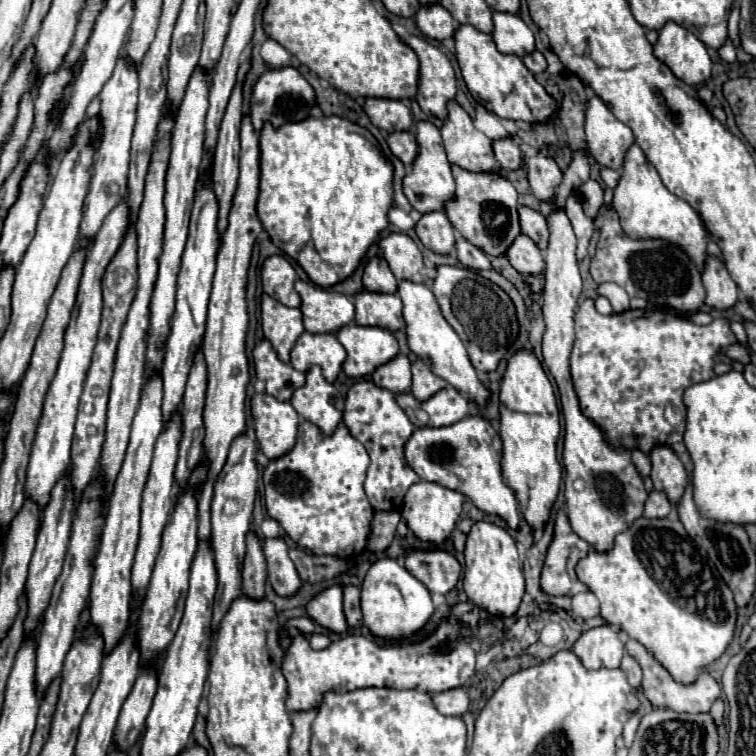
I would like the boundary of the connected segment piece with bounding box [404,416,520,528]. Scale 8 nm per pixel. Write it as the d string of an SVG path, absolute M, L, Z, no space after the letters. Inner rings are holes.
M466 416L444 428L416 428L404 446L410 468L428 482L438 482L446 488L468 496L474 506L488 514L498 514L510 528L518 528L520 510L516 494L502 478L502 440L498 432L482 416ZM488 430L488 436L486 436Z

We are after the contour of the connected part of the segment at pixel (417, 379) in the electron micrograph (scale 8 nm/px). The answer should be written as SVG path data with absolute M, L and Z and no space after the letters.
M418 358L412 364L412 388L410 388L410 392L422 402L422 400L428 400L432 394L436 394L442 388L446 388L446 380L432 374L432 370Z

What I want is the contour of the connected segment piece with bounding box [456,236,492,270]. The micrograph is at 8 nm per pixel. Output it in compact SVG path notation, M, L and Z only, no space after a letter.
M458 236L458 240L456 240L456 256L468 268L474 268L474 270L490 270L492 268L488 256L480 248L476 248L468 240L464 240L462 236Z

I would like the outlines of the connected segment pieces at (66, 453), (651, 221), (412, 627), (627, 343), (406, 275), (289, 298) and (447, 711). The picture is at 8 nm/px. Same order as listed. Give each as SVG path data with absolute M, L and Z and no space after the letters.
M120 202L106 216L100 232L96 234L92 248L86 254L82 280L80 280L80 288L78 288L78 296L76 296L76 308L72 310L70 324L64 332L62 358L60 358L56 376L46 392L44 410L42 410L42 418L40 418L40 424L36 430L36 440L32 446L28 472L26 472L24 494L26 494L26 498L32 496L32 500L36 500L36 504L40 504L40 508L44 508L44 504L48 504L48 496L52 494L52 484L56 484L56 480L60 480L60 476L64 476L64 472L68 470L68 464L70 464L70 446L72 446L72 438L74 438L78 400L80 400L80 394L84 388L86 372L90 368L90 358L92 358L92 350L96 346L96 334L98 334L100 314L102 314L100 280L102 280L102 274L104 274L108 262L112 260L112 256L116 254L116 250L122 242L126 226L128 226L128 208L126 208L126 202Z
M632 144L624 156L622 176L614 188L612 206L620 216L620 224L630 238L662 238L684 248L702 270L706 258L706 228L698 212L676 194L668 192L656 168L646 160L638 144Z
M382 558L370 566L361 586L360 607L364 624L374 636L380 638L410 636L412 632L420 630L434 612L428 588L392 558Z
M584 300L576 314L580 316L576 316L576 340L570 356L570 368L582 412L604 430L610 444L624 444L630 450L640 448L646 454L656 442L670 444L682 460L686 472L692 472L690 454L682 444L686 424L668 424L668 420L664 418L664 410L670 404L684 408L684 390L714 376L714 356L720 348L736 342L736 336L730 330L730 322L726 318L716 318L708 326L696 326L686 318L660 310L624 310L616 316L596 316L598 312L594 310L594 300Z
M392 232L380 240L380 254L392 268L392 274L398 280L424 282L426 278L420 274L422 254L416 242L404 232Z
M270 256L264 260L262 266L262 288L268 296L274 300L282 302L284 306L298 308L300 306L300 296L294 290L294 280L296 272L290 266L290 262L284 256Z
M452 688L448 692L434 694L432 700L438 712L444 716L462 716L468 712L468 704L470 704L466 688Z

